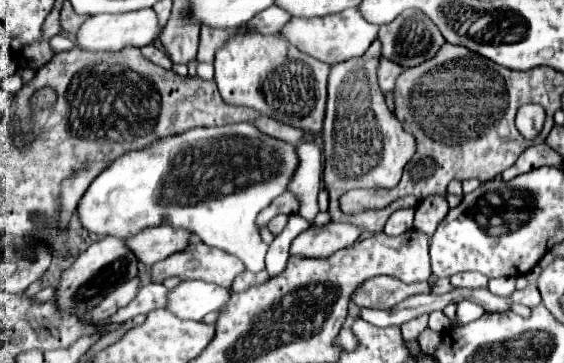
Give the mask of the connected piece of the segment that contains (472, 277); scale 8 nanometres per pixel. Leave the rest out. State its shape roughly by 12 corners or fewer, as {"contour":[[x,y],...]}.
{"contour":[[479,272],[451,276],[455,288],[487,288],[487,276]]}

